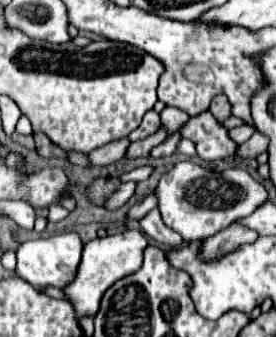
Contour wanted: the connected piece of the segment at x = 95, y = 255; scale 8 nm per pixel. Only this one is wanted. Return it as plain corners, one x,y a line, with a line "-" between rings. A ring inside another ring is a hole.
126,228
120,234
112,234
112,236
106,236
106,238
94,238
94,240
84,244
82,262
80,262
80,268
78,268
76,282
72,282
70,286
64,288
66,296
70,298
70,302
76,310
76,318
94,316
98,312
102,294
116,280
120,280
128,274
134,274
142,266
142,254
144,254
146,246
148,246
148,238
136,228

